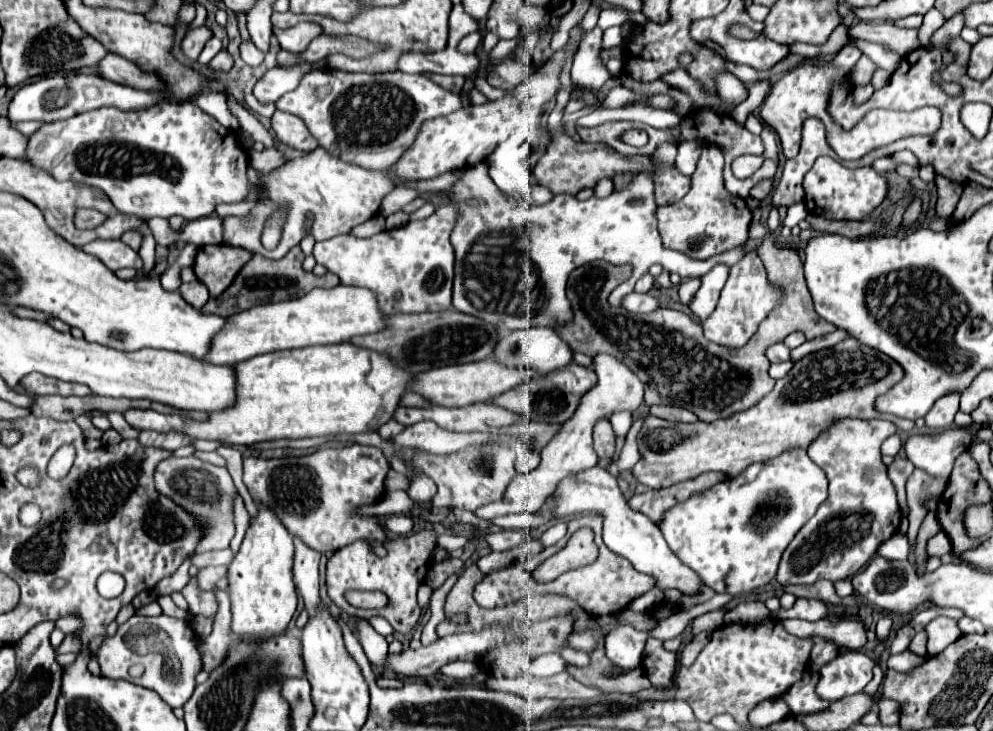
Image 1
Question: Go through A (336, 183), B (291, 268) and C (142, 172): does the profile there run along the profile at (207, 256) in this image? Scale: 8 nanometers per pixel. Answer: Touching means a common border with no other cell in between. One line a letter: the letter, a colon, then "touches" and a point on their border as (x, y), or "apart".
A: touches (238, 246)
B: touches (233, 279)
C: apart

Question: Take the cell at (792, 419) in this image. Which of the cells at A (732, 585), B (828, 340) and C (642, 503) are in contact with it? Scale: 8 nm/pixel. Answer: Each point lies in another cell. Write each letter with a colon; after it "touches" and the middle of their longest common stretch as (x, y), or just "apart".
A: touches (767, 459)
B: touches (821, 349)
C: touches (689, 479)

